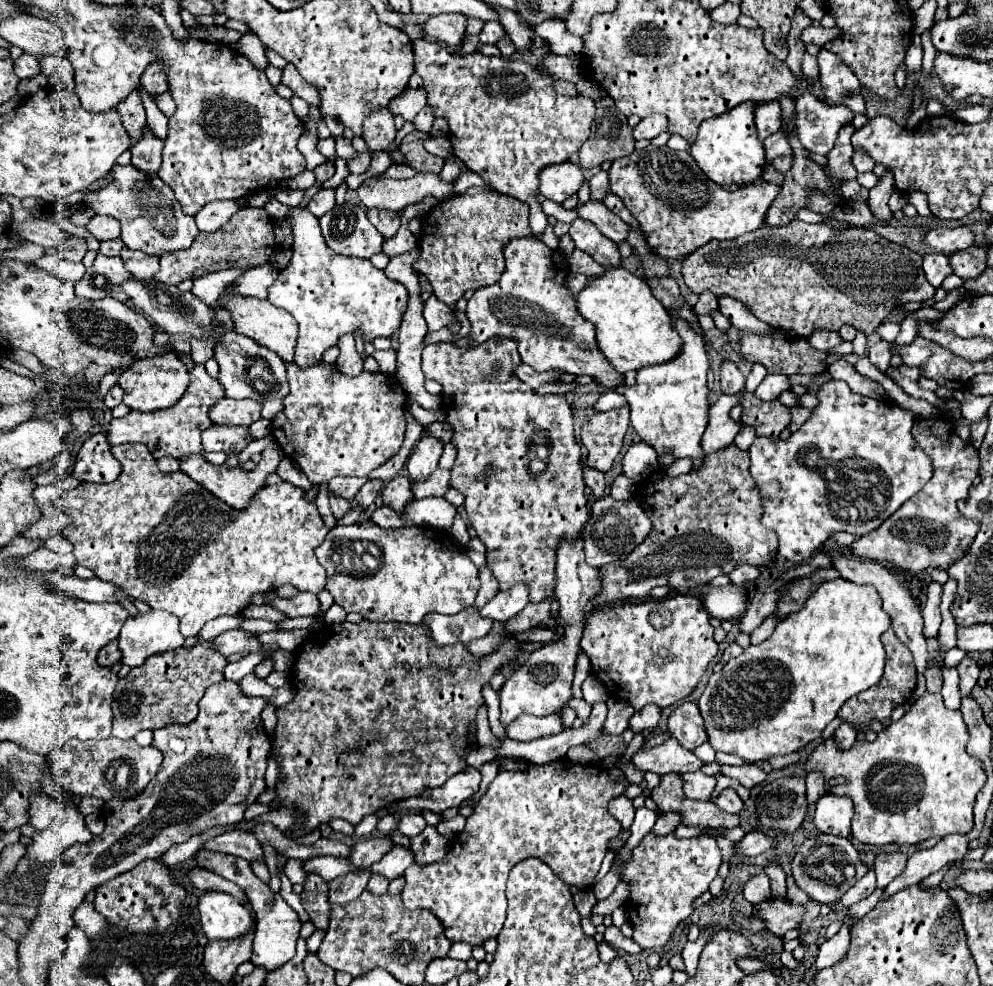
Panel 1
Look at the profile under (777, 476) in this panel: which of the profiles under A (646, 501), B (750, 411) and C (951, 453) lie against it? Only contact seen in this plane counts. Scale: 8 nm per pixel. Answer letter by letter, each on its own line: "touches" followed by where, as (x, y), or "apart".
A: touches (760, 504)
B: touches (767, 436)
C: touches (919, 489)

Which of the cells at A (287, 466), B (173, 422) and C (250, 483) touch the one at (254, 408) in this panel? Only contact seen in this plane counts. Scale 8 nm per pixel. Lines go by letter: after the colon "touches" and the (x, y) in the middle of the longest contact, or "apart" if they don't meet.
A: apart
B: touches (211, 406)
C: apart

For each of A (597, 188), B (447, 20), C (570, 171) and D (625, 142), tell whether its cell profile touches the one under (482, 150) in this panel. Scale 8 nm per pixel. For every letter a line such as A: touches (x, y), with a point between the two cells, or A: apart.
A: apart
B: touches (442, 44)
C: touches (543, 167)
D: touches (588, 134)

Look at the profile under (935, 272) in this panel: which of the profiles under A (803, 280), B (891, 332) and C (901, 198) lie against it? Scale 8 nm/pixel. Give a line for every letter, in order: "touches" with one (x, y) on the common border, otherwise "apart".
A: touches (924, 274)
B: apart
C: apart

